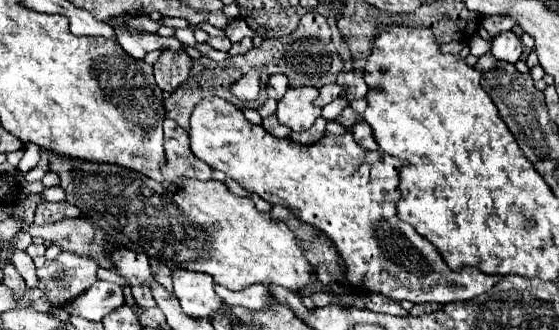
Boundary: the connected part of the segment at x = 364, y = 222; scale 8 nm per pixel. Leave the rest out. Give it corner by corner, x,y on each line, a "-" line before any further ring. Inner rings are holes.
206,97
194,107
188,133
192,153
198,159
208,163
212,169
226,173
226,177
234,179
242,189
256,193
272,205
280,203
288,207
300,221
324,231
346,263
346,277
350,279
350,285
358,291
372,291
396,301
408,299
412,303
458,303
462,299
474,299
474,295
484,295
496,281
504,279
500,275
486,277
482,271
474,271
472,267
464,267
458,273
450,271
450,267
442,263
438,251
434,251
434,245
430,245
428,239
422,239
414,227
396,217
398,159
386,155
384,151
362,149
348,131
344,135
326,133
314,145
300,145
292,139
278,139
266,133
262,125
250,123
232,103
220,97

